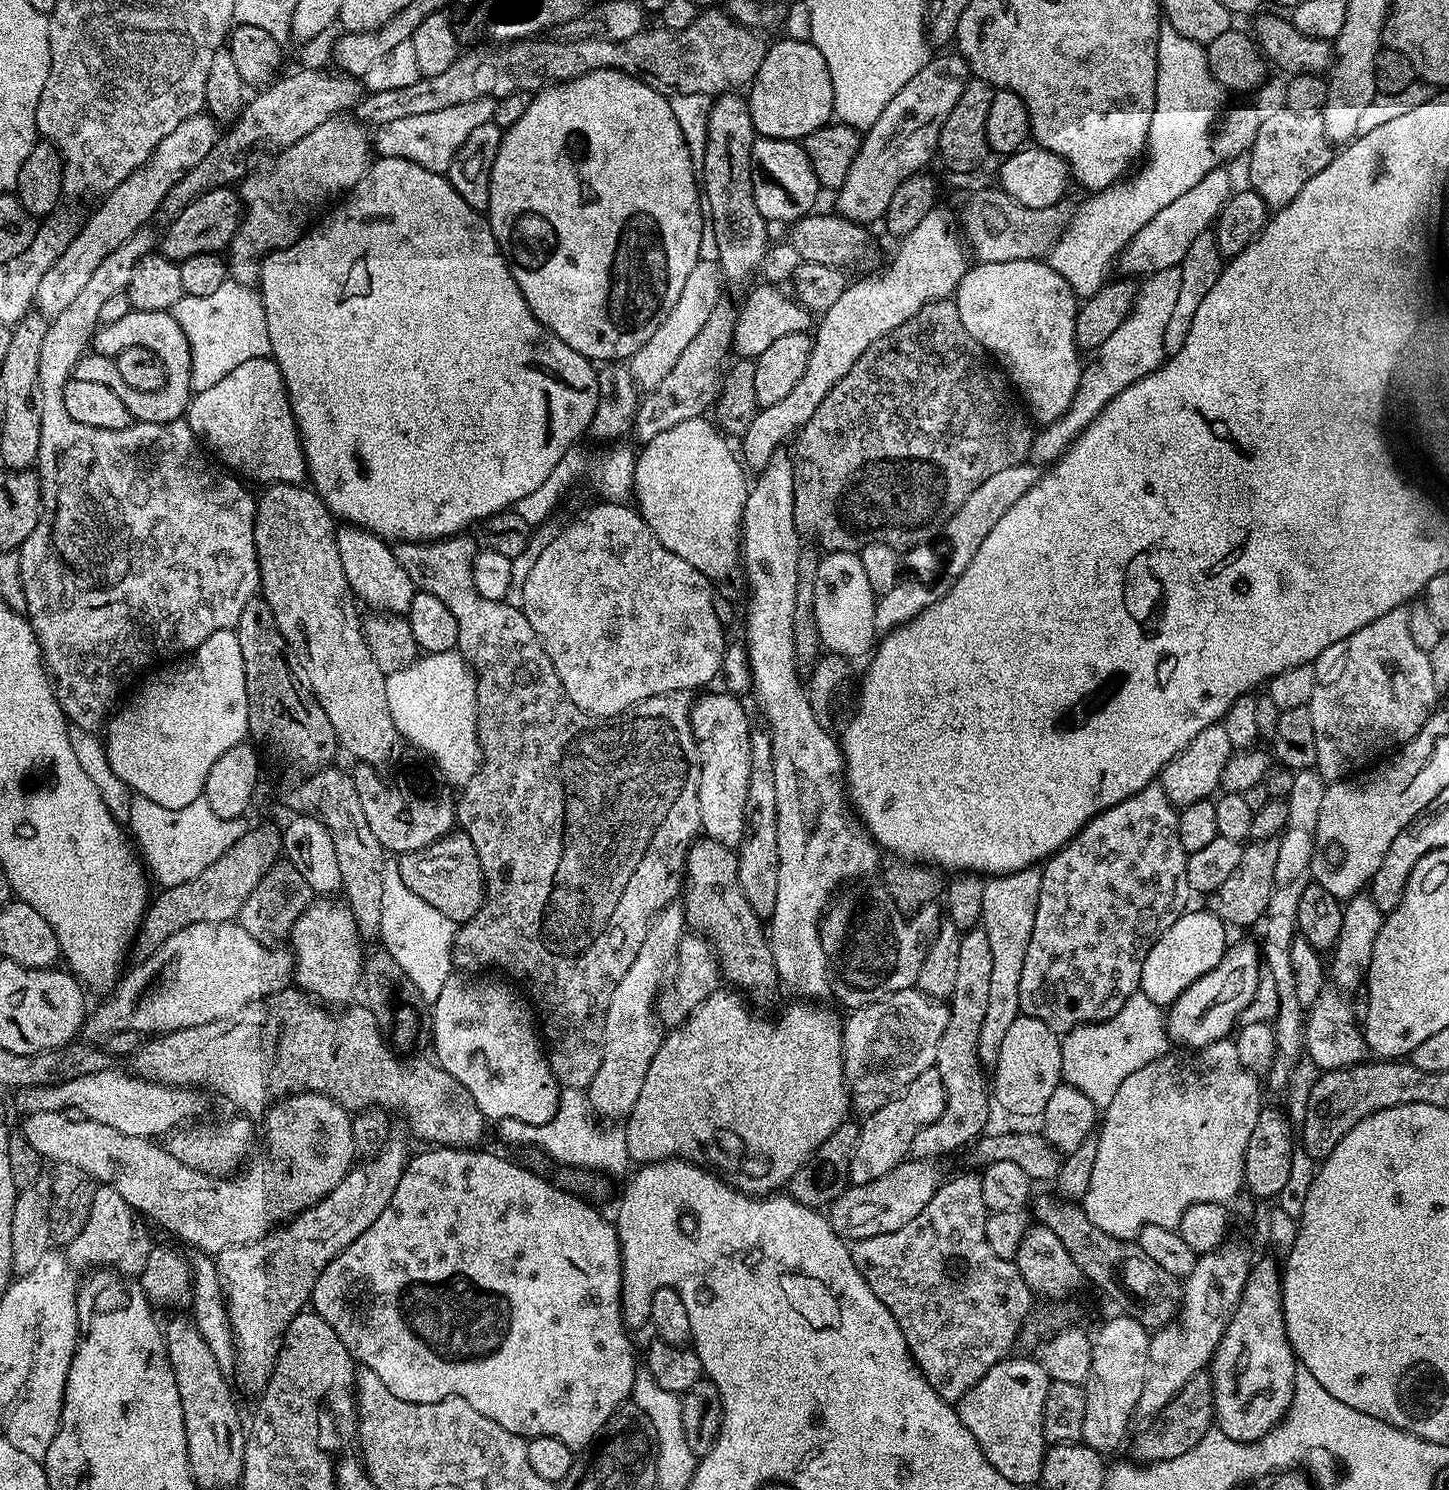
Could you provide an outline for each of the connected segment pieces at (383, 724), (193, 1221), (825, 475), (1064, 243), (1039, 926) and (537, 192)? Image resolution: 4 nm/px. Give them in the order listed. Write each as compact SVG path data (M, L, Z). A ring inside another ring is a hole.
M270 484L261 492L264 493L259 493L252 525L262 598L274 614L274 622L288 643L291 659L302 673L304 683L316 695L322 710L326 710L326 718L330 718L330 726L334 726L339 747L357 756L355 759L359 763L381 766L395 754L396 747L402 744L402 737L394 726L394 718L390 718L390 706L386 702L387 675L378 662L374 662L370 646L366 646L362 615L356 610L358 601L346 582L346 570L342 570L342 560L338 558L337 521L311 487Z
M297 1092L294 1096L286 1096L284 1099L276 1101L268 1109L262 1120L262 1123L272 1131L272 1156L268 1156L265 1160L260 1160L252 1165L249 1163L239 1175L229 1179L207 1176L198 1170L190 1170L190 1166L182 1166L182 1162L178 1162L178 1158L174 1158L174 1154L170 1154L167 1147L155 1139L146 1136L122 1134L122 1130L114 1130L114 1126L102 1126L102 1122L94 1122L93 1120L73 1122L70 1118L66 1118L64 1112L47 1112L46 1114L24 1116L22 1120L24 1122L22 1134L26 1138L26 1142L30 1142L30 1146L34 1146L34 1150L38 1150L38 1154L45 1161L51 1162L53 1160L53 1165L56 1166L69 1164L70 1166L78 1166L82 1170L86 1170L86 1174L90 1174L97 1185L108 1184L114 1190L118 1190L118 1194L122 1194L122 1198L126 1198L126 1202L130 1205L133 1212L147 1218L153 1225L155 1225L154 1223L161 1224L166 1231L173 1232L174 1235L185 1240L188 1244L193 1244L196 1250L199 1250L201 1253L219 1254L225 1252L228 1248L246 1246L262 1239L263 1236L267 1236L269 1232L273 1231L274 1225L283 1225L291 1220L292 1217L297 1216L299 1212L305 1212L308 1208L313 1208L319 1200L325 1200L344 1181L345 1176L352 1171L354 1161L358 1156L354 1134L352 1133L352 1119L353 1117L350 1115L349 1109L342 1107L338 1102L334 1102L329 1096L323 1096L317 1092Z
M955 299L935 300L933 304L927 304L922 311L914 314L914 318L910 318L902 326L874 342L870 350L866 350L866 354L862 354L862 358L854 362L850 374L846 374L846 378L838 381L830 390L830 394L826 394L818 410L814 410L812 417L800 429L795 441L795 455L798 459L794 464L794 522L797 532L807 539L809 536L810 539L817 540L824 547L825 553L849 551L848 540L863 541L865 538L875 538L879 543L889 544L897 550L916 548L919 544L931 541L931 536L936 536L939 532L941 535L945 531L948 519L963 506L970 494L974 494L974 490L978 490L978 486L982 486L982 482L986 482L986 478L998 474L998 470L1019 466L1027 461L1034 435L1033 421L1030 416L1028 421L1027 415L1029 416L1029 413L1022 407L1005 373L993 363L989 353L974 339L970 330L962 326Z
M1164 26L1158 34L1156 57L1158 58L1156 109L1152 112L1150 120L1146 159L1143 161L1144 169L1111 188L1105 188L1103 192L1089 195L1087 197L1089 200L1081 208L1077 207L1073 211L1068 228L1059 234L1058 241L1046 256L1046 263L1058 274L1062 274L1066 282L1070 282L1070 286L1080 298L1093 296L1105 284L1109 279L1108 271L1114 268L1124 247L1146 226L1146 222L1150 222L1150 218L1154 218L1154 214L1159 214L1164 207L1170 206L1170 202L1182 198L1186 190L1198 186L1198 182L1202 182L1206 174L1210 174L1217 168L1218 162L1228 162L1224 160L1230 159L1231 156L1243 157L1251 149L1260 125L1261 117L1256 116L1254 109L1240 108L1236 112L1236 120L1226 121L1224 128L1218 129L1216 137L1212 140L1212 123L1215 122L1216 115L1224 104L1226 92L1210 74L1205 45L1194 42L1190 38L1182 38L1178 30Z
M1158 782L1148 784L1142 791L1136 792L1130 798L1110 806L1105 812L1089 819L1086 825L1065 848L1049 856L1042 868L1042 890L1038 894L1038 910L1034 918L1034 930L1030 934L1030 946L1026 946L1026 963L1022 966L1022 982L1020 983L1020 1010L1030 1018L1044 1022L1056 1033L1063 1034L1080 1024L1095 1024L1097 1020L1109 1020L1112 1015L1120 1011L1121 1006L1137 991L1140 983L1142 962L1170 926L1178 922L1178 918L1189 907L1188 896L1190 889L1186 882L1186 862L1188 853L1178 838L1178 822L1180 817L1176 805L1166 798L1166 790Z
M613 68L594 70L590 74L584 74L574 80L562 80L558 84L549 84L547 88L541 88L539 92L529 99L526 106L526 114L522 114L522 118L518 118L518 122L514 122L514 126L506 129L500 137L498 154L494 158L494 166L490 170L490 202L488 203L486 219L488 225L492 227L496 245L500 247L501 252L507 257L508 269L514 278L514 282L518 282L518 286L522 290L530 310L538 318L538 322L543 324L548 331L554 333L562 342L566 342L566 346L570 346L570 350L582 354L588 360L593 362L599 362L599 360L604 360L600 362L612 362L608 360L627 361L635 352L642 350L642 346L646 346L646 342L650 342L650 334L654 334L654 330L658 330L658 326L662 326L666 314L670 314L670 309L674 307L674 302L678 302L679 296L682 295L682 286L686 286L686 277L690 275L690 270L694 270L694 266L700 260L699 246L702 243L706 208L702 203L702 188L698 183L698 173L692 165L692 155L686 146L686 138L682 138L682 130L678 127L678 121L674 118L671 99L665 93L656 92L650 86L646 86L646 82L642 82L630 74L619 72Z

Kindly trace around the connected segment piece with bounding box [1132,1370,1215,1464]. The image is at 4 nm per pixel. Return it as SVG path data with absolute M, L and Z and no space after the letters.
M1209 1371L1199 1372L1190 1378L1186 1386L1182 1388L1178 1395L1171 1400L1161 1410L1157 1417L1153 1417L1149 1424L1134 1440L1132 1452L1133 1459L1139 1463L1152 1463L1154 1461L1172 1461L1181 1454L1186 1454L1187 1450L1192 1450L1194 1446L1202 1440L1215 1421L1215 1408L1213 1406L1213 1382Z

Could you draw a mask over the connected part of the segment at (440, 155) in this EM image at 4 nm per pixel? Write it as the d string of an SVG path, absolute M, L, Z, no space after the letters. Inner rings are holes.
M496 100L462 102L458 106L446 106L446 110L434 110L431 114L417 114L410 118L397 118L394 122L379 125L374 132L374 148L380 156L402 158L414 162L431 172L447 173L456 152L478 130L478 126L491 121Z

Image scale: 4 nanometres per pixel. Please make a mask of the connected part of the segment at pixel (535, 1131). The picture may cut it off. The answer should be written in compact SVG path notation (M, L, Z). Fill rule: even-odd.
M561 1088L560 1106L556 1109L556 1117L545 1124L523 1124L517 1120L499 1121L500 1136L512 1144L533 1144L541 1148L546 1155L560 1166L579 1166L584 1170L597 1168L600 1172L620 1172L630 1164L626 1134L623 1127L608 1128L594 1115L588 1105L588 1097L579 1088ZM576 1164L581 1164L576 1165ZM584 1167L584 1168L583 1168Z

